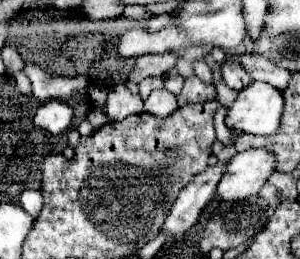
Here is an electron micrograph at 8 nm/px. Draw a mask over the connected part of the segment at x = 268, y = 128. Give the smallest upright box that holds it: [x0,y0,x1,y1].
[226,82,284,136]

